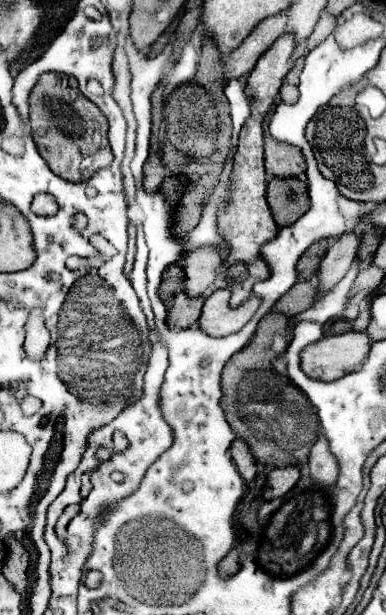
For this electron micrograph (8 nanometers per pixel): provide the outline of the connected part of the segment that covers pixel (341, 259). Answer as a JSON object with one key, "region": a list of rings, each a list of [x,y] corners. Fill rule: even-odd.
{"region":[[[347,232],[329,246],[319,270],[319,292],[331,290],[347,274],[353,260],[357,258],[357,248],[359,248],[357,232]]]}

